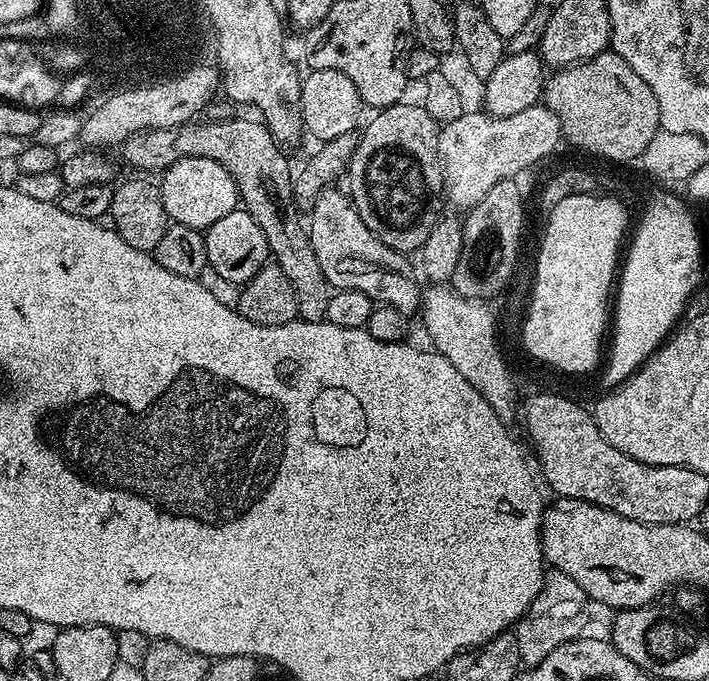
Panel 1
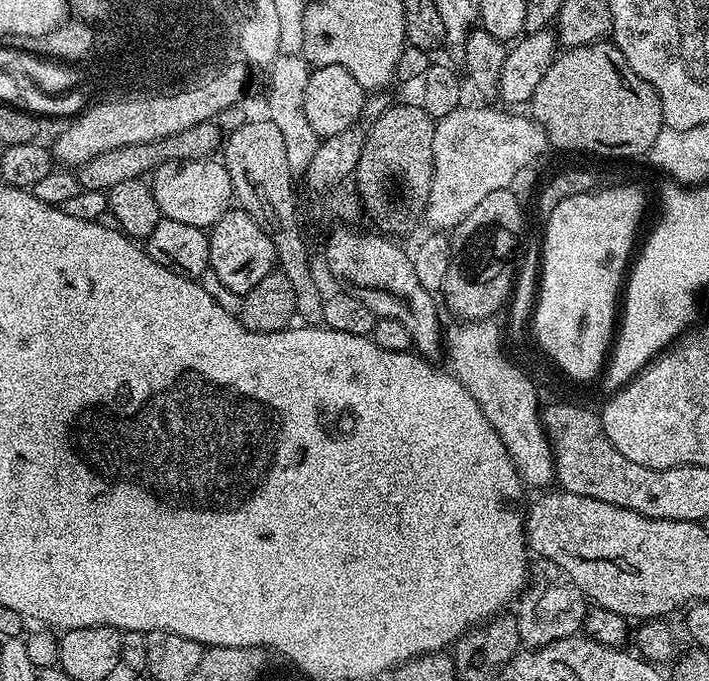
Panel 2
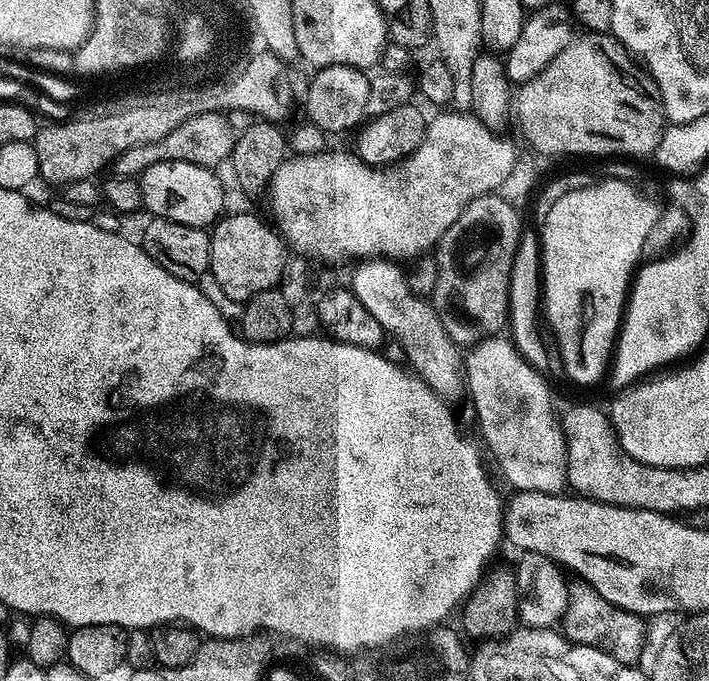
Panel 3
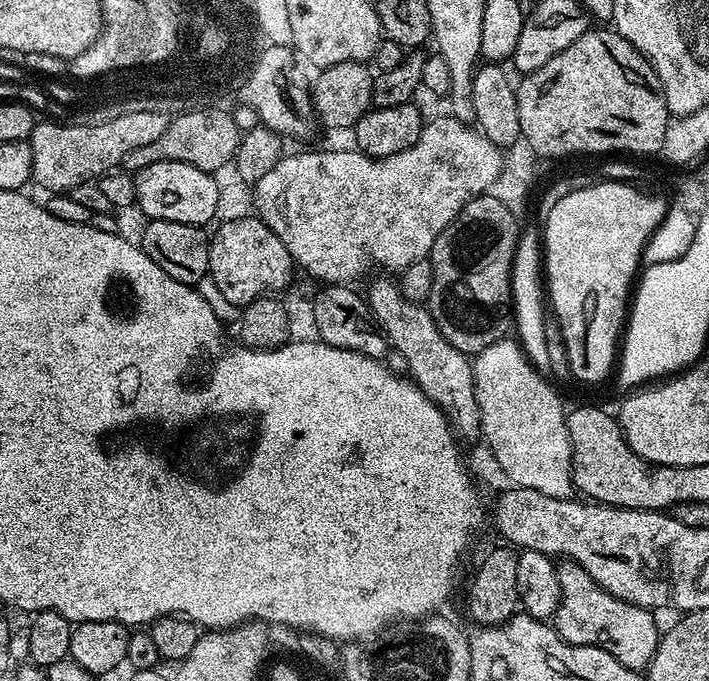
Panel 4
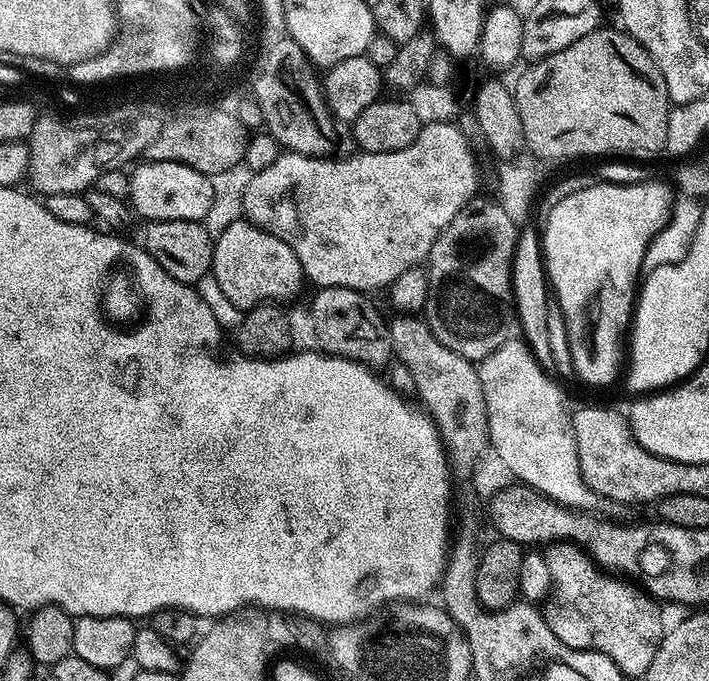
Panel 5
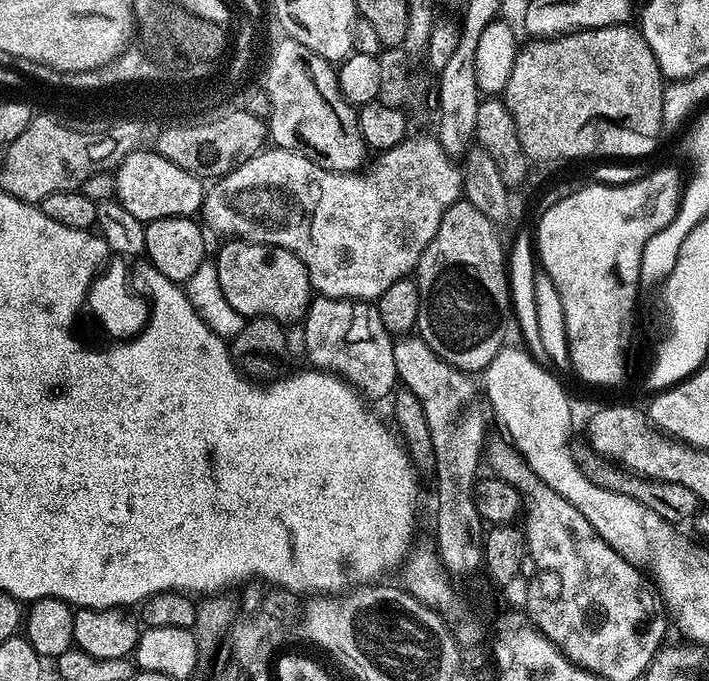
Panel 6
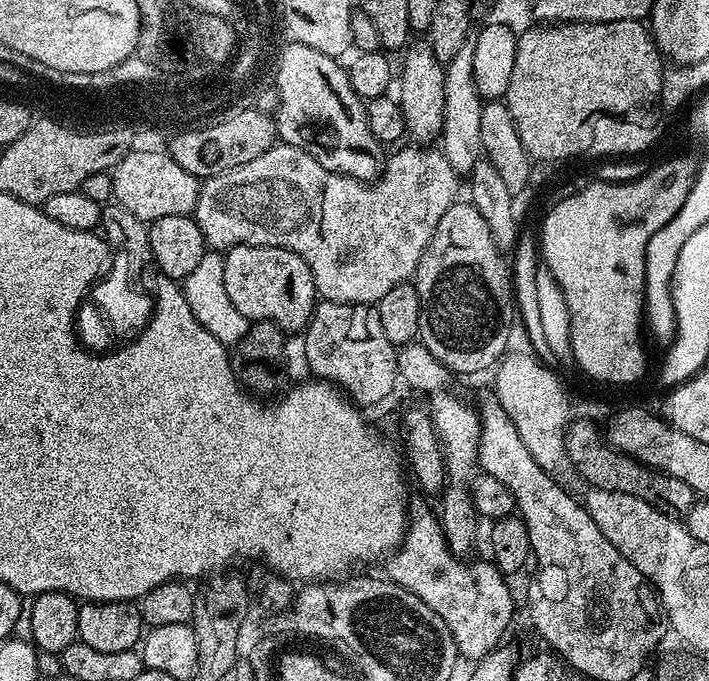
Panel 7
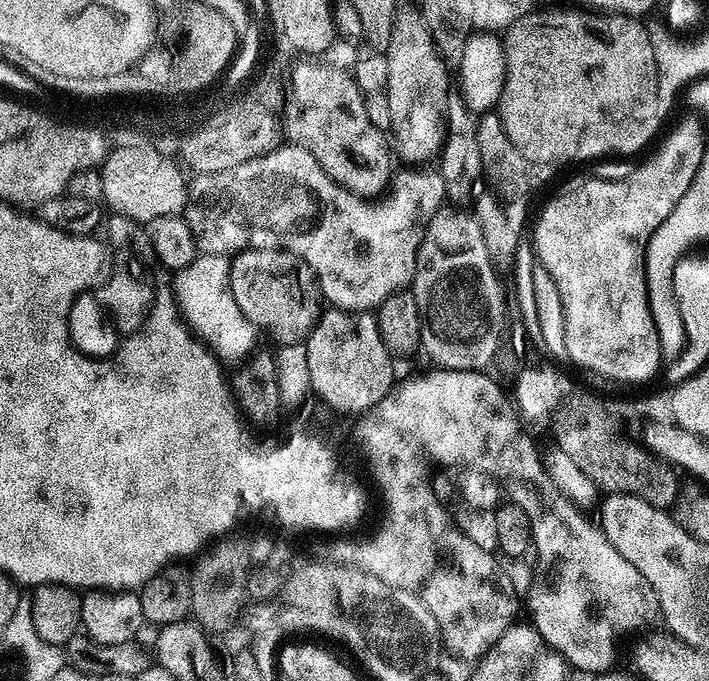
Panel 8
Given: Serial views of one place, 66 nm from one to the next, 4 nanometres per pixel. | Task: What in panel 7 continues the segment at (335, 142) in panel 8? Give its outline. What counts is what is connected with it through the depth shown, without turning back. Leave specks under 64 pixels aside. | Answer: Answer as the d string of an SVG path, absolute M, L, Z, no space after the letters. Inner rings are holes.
M293 43L288 46L288 54L282 52L280 59L284 62L285 79L276 92L276 134L283 143L300 148L315 156L318 163L327 172L338 176L347 176L350 180L372 182L381 175L382 145L374 138L370 124L366 122L366 104L350 86L345 65L339 59L322 54L305 44Z

